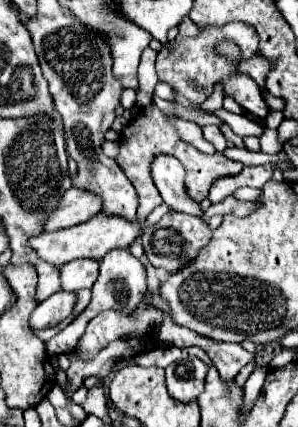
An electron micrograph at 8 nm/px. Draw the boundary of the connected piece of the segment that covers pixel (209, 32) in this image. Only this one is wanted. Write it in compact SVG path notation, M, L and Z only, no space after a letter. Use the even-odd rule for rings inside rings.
M190 18L182 20L178 30L180 30L178 36L174 40L170 40L168 44L164 44L162 50L158 52L158 58L156 58L158 78L162 82L172 84L172 88L178 94L182 94L184 98L188 98L190 102L204 102L208 96L212 96L214 86L222 84L224 94L232 96L244 110L252 112L258 118L266 118L268 106L266 106L266 102L260 94L258 84L250 76L238 72L238 66L240 66L242 60L248 60L248 58L258 54L260 36L258 36L256 30L250 24L244 24L244 22L230 22L230 24L224 24L224 26L200 28ZM224 40L236 42L236 46L240 48L240 58L230 60L230 56L224 56L216 50L216 44L220 44ZM192 84L196 84L196 86L192 86Z

